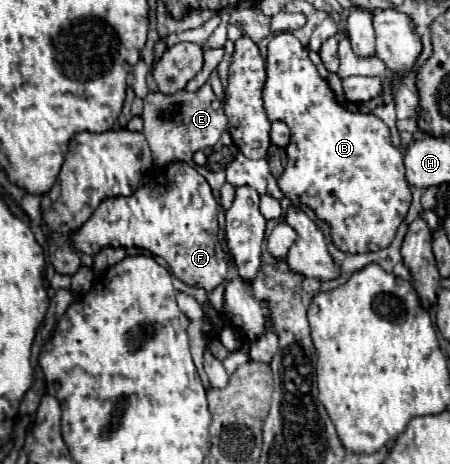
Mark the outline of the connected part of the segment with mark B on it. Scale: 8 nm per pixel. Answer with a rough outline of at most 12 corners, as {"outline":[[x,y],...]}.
{"outline":[[289,32],[265,112],[291,130],[279,188],[343,252],[387,248],[411,204],[403,154],[345,110]]}

